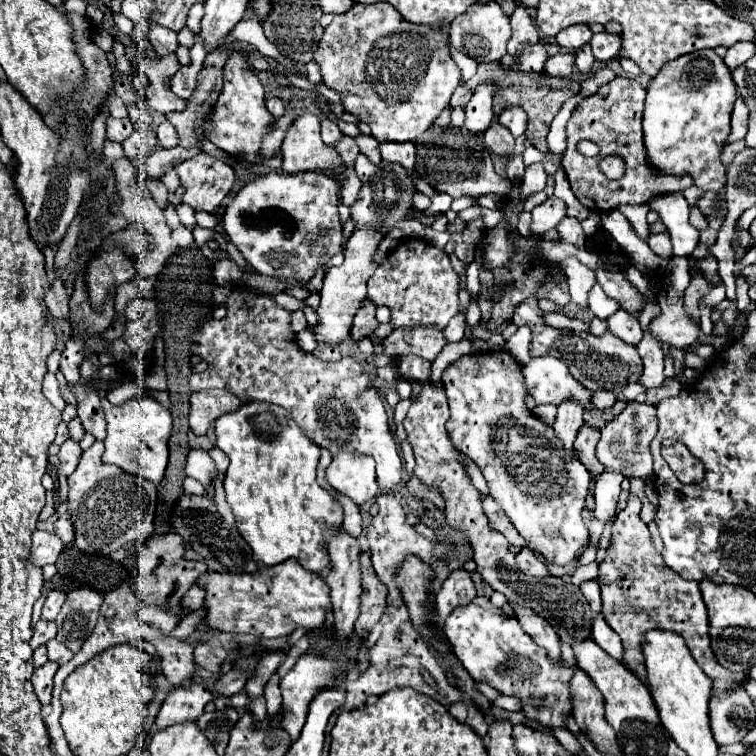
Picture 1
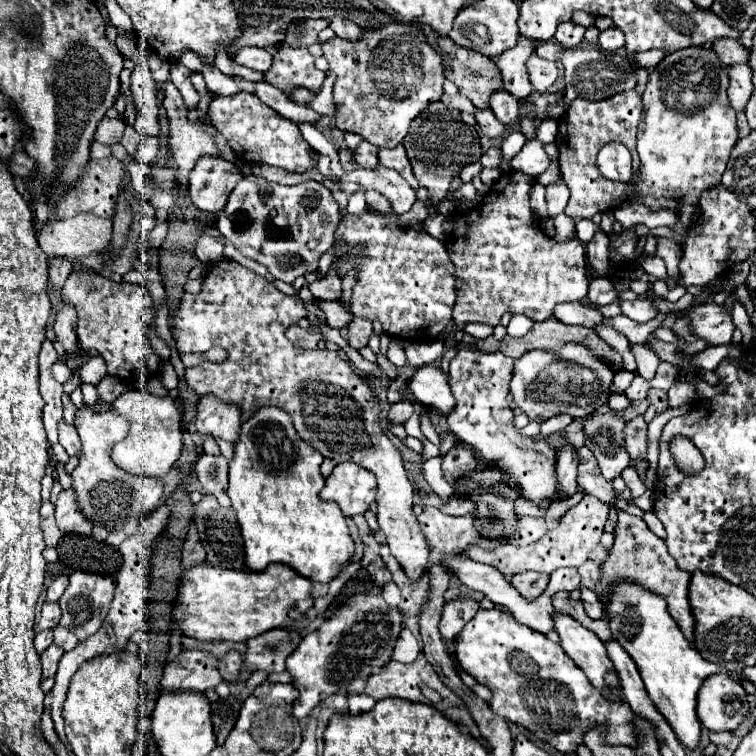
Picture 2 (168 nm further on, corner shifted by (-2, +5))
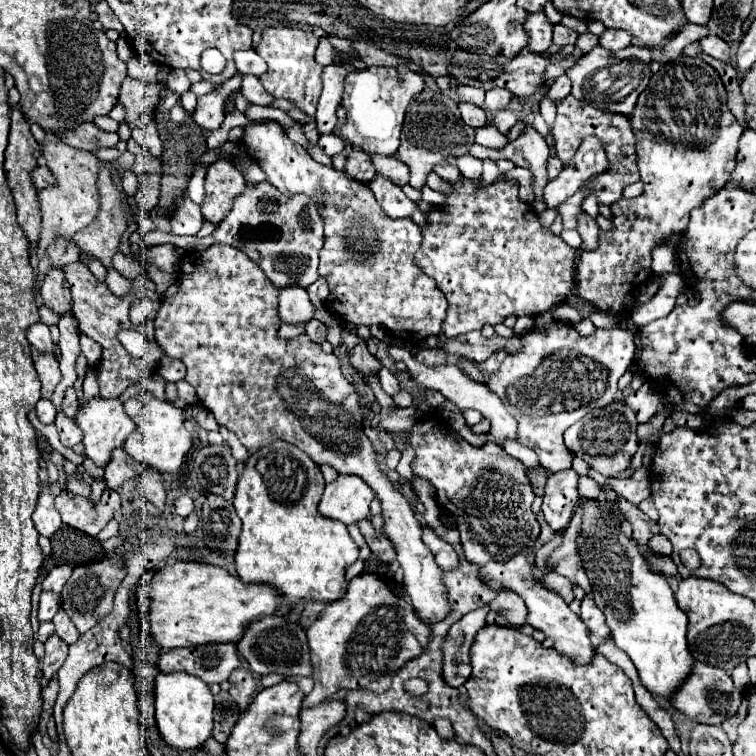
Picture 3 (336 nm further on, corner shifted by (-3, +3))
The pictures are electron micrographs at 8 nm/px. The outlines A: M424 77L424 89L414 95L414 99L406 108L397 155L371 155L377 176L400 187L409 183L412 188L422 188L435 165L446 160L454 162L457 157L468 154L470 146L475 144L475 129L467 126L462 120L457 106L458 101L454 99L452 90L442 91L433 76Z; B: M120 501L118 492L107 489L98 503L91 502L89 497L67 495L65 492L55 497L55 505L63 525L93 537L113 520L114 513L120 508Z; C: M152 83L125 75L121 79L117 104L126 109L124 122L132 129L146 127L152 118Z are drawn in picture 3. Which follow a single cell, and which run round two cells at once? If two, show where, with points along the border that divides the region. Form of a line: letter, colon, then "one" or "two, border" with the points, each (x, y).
A: two, border (397, 155), (409, 169), (409, 182)
B: one
C: one

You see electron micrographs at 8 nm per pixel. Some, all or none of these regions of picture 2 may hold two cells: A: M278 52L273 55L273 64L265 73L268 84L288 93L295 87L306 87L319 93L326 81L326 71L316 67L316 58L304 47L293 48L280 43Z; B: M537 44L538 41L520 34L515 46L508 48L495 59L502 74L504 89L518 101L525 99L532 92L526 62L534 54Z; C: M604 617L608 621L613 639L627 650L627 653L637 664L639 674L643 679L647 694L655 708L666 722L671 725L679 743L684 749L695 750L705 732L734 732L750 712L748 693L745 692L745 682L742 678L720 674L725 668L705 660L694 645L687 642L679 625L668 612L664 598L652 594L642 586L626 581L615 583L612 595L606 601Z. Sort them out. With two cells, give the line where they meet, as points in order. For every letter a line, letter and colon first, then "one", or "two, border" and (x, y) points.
A: one
B: one
C: two, border (719, 673), (712, 674), (698, 690), (696, 712), (704, 729)

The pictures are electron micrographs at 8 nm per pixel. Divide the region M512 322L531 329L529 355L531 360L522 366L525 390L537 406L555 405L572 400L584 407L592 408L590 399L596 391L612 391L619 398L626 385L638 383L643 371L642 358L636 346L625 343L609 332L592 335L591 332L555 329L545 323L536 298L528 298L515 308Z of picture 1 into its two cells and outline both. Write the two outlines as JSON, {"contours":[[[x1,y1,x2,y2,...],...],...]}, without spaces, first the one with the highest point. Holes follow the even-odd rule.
{"contours":[[[528,298,518,305,515,308,512,322,531,329,532,336,529,345,531,358,548,355,561,359,567,364,571,375,592,393,612,391,621,398,623,388,626,385,638,383,640,379,643,365,636,346,625,343,609,330,600,336,596,336,592,335,591,332,582,333,571,329,555,329,555,327,545,323,536,298]],[[536,356,523,365,521,371,525,378,525,390,537,406,558,406,562,401,572,400,582,405,584,410,592,408,592,392,571,375,561,359]]]}

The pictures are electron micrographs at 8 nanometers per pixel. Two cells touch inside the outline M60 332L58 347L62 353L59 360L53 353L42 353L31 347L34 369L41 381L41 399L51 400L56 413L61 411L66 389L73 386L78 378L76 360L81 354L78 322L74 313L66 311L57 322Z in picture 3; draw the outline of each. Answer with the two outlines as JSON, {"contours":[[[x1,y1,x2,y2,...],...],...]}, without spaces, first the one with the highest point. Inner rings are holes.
{"contours":[[[66,311,64,315,60,315,57,326,60,330,60,340,57,345,62,353,59,365,63,377,49,400,51,400,56,413,59,413,66,389,72,387,78,378,75,367,76,360,81,354,79,341,81,333,79,332,76,317,74,317,74,313,71,311]],[[31,347,31,358,41,381,41,399,50,399,63,377,59,360,53,353,42,353,34,347]]]}

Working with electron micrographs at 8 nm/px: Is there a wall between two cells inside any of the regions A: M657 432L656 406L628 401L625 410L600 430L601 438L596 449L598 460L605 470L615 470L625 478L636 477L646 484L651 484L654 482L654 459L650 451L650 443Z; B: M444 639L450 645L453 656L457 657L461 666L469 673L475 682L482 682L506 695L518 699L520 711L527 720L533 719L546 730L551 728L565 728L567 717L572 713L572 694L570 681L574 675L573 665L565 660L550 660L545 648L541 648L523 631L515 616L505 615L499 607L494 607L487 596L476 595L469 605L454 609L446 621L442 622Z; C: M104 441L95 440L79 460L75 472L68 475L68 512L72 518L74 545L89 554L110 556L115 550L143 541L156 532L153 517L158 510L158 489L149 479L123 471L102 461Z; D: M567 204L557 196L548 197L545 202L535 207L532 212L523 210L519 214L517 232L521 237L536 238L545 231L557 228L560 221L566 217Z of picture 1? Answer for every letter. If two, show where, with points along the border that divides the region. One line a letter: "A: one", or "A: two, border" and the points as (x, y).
A: one
B: one
C: one
D: two, border (532, 212), (530, 230), (538, 235)

